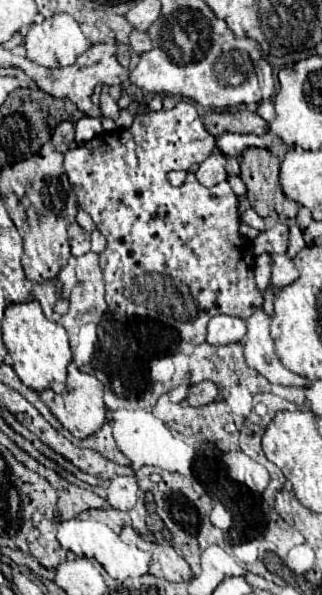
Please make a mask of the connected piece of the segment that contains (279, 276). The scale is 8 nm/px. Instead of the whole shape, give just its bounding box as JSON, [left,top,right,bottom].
[272,254,300,288]

